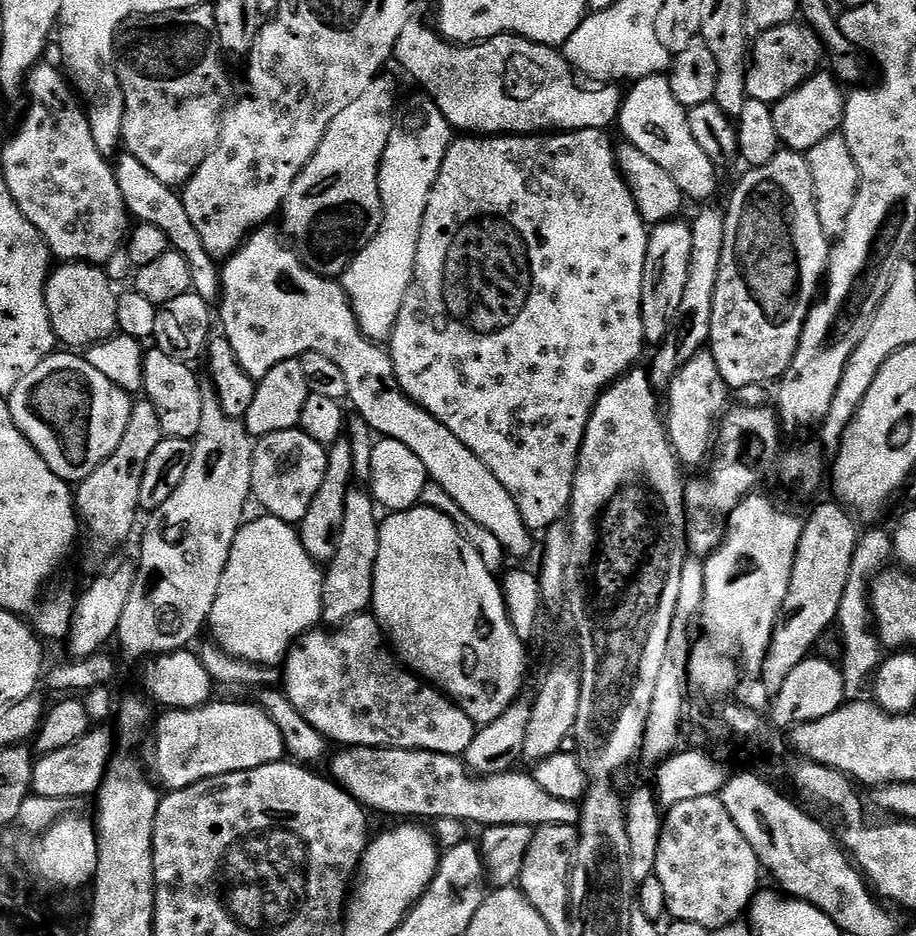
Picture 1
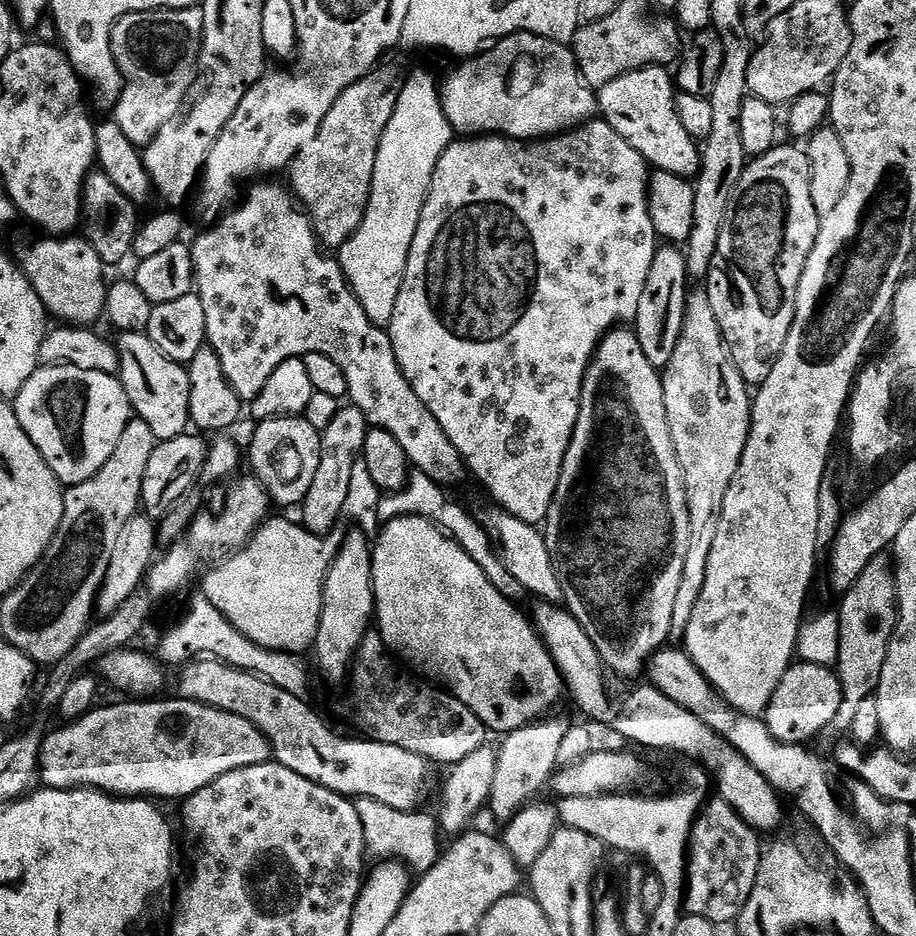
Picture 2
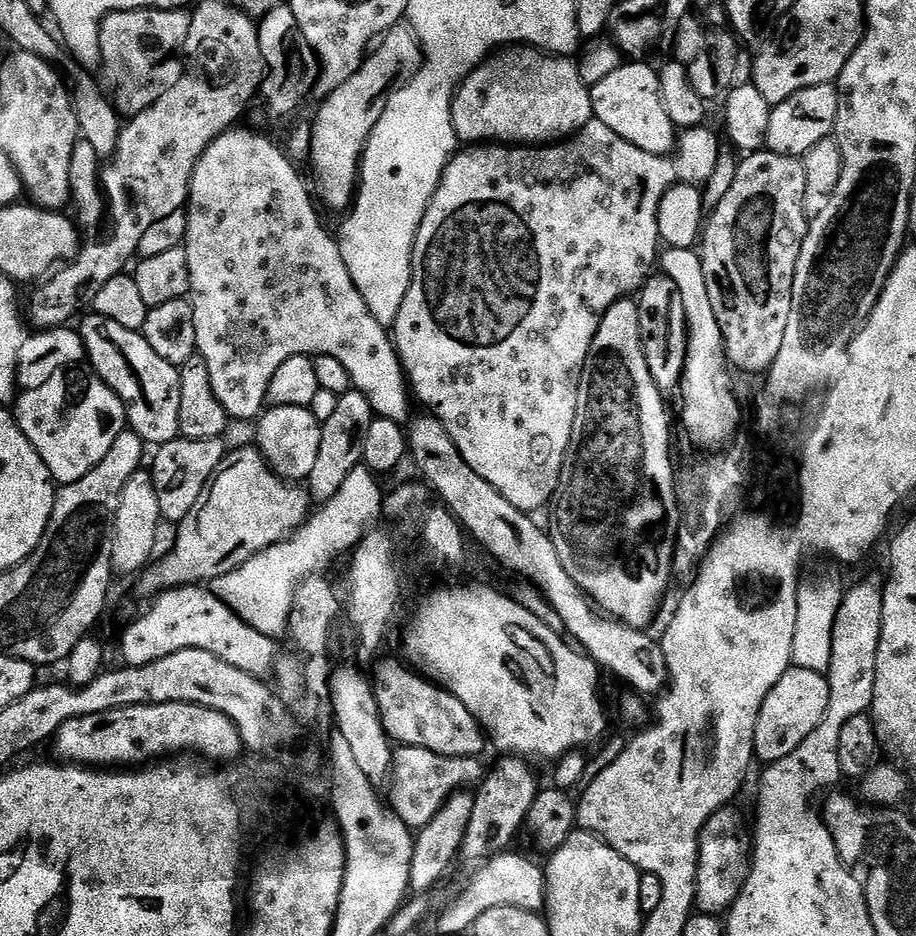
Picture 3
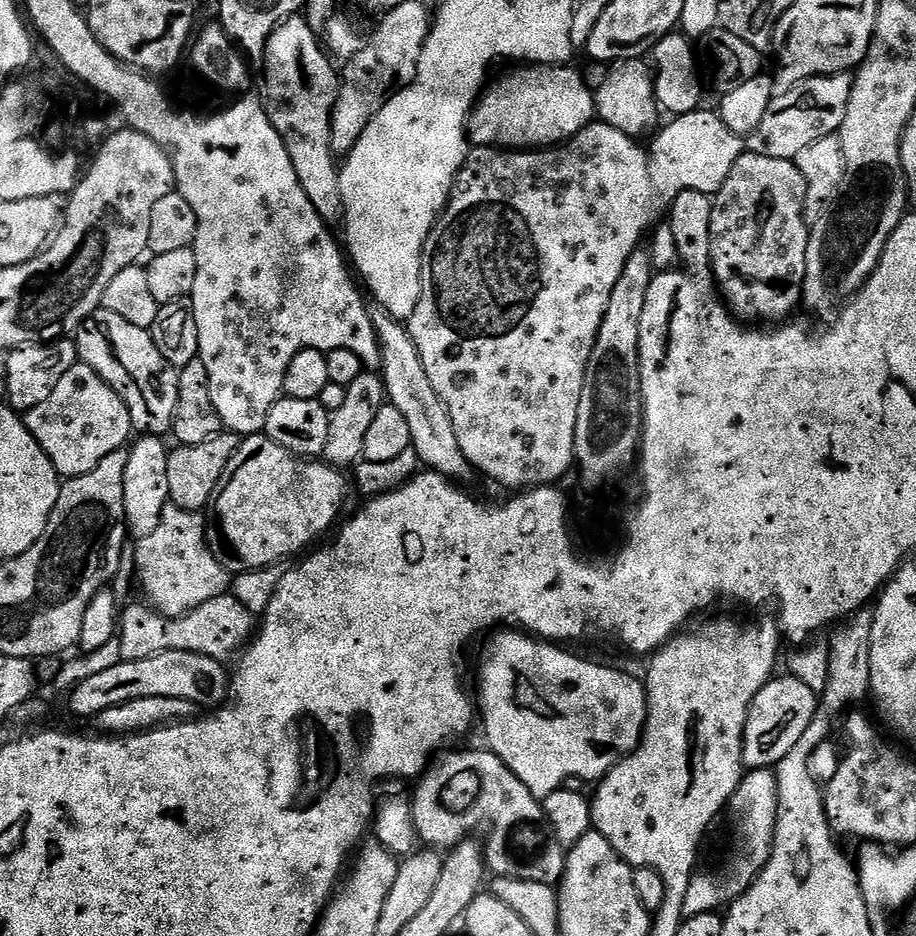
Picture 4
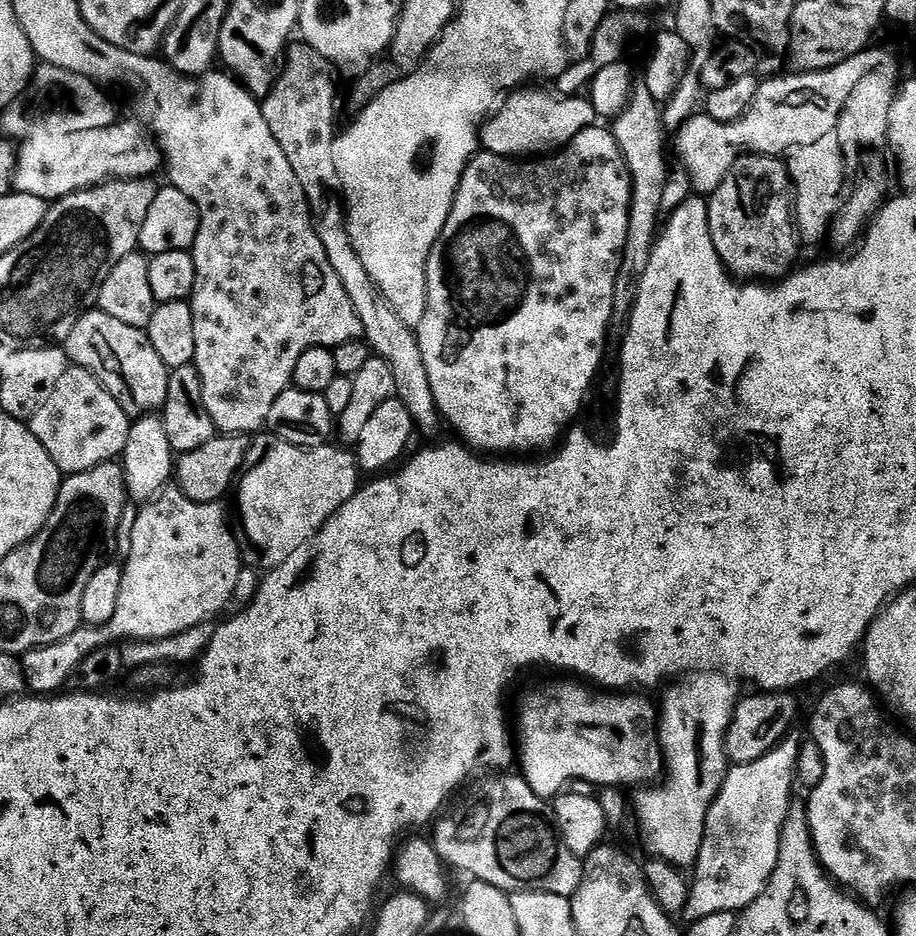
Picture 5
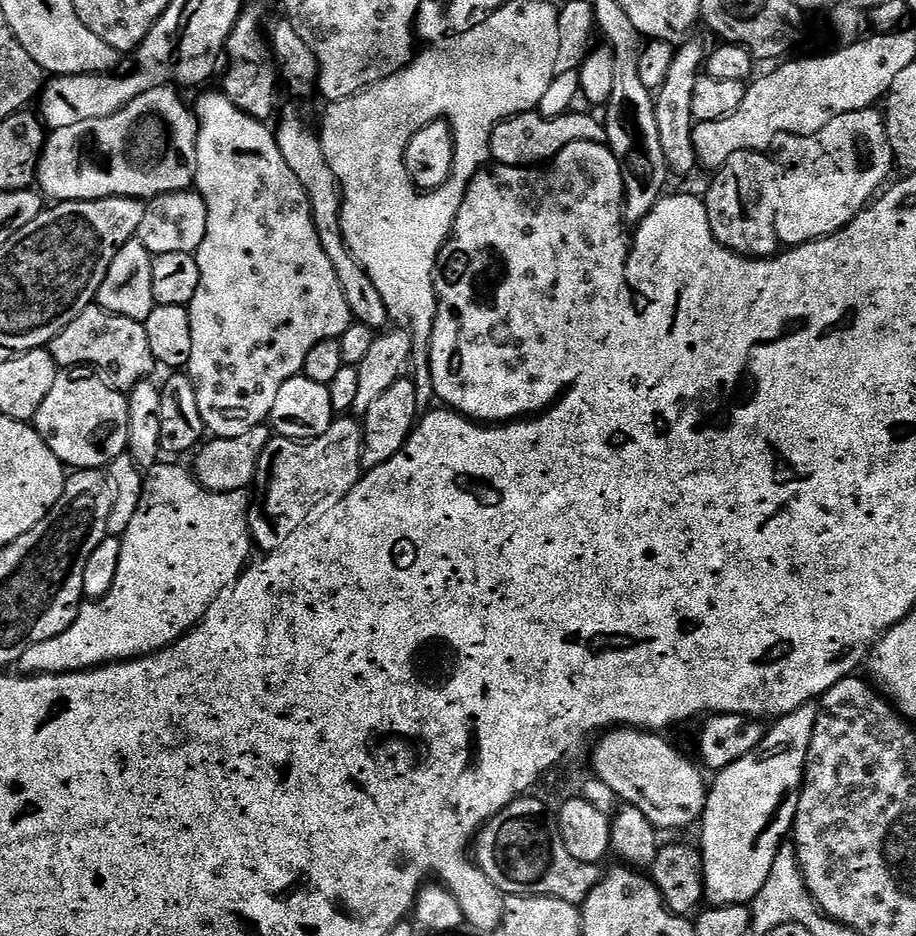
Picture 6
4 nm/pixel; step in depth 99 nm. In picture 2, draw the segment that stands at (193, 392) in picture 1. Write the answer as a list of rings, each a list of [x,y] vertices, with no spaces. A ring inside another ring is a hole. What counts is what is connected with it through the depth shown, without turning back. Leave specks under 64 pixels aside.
[[[121,332],[115,346],[120,355],[118,379],[126,390],[133,413],[148,423],[157,441],[185,435],[190,428],[190,378],[187,367],[162,354],[162,350],[158,350],[158,346],[154,346],[144,332]]]

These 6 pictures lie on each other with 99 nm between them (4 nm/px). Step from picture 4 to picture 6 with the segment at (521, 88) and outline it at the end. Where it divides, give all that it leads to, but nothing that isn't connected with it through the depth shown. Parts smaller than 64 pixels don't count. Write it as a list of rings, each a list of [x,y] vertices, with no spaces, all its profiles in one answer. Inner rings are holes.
[[[569,110],[562,116],[542,116],[539,111],[521,112],[518,116],[512,116],[508,120],[497,124],[492,137],[490,138],[490,150],[492,151],[491,159],[497,164],[505,164],[506,166],[539,166],[547,161],[553,160],[558,153],[566,150],[566,146],[570,146],[570,142],[598,142],[605,143],[606,133],[603,123],[599,119],[595,120],[588,112],[576,112],[577,110]]]

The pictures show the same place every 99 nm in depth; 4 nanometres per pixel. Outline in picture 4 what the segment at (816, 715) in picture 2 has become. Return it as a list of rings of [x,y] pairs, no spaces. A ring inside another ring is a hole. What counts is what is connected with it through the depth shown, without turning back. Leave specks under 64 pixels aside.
[[[792,675],[779,676],[769,680],[766,686],[762,686],[762,690],[758,690],[748,711],[742,746],[745,769],[775,769],[776,764],[782,762],[782,758],[797,745],[798,738],[805,733],[816,714],[818,695],[814,690],[810,690],[805,682]]]

